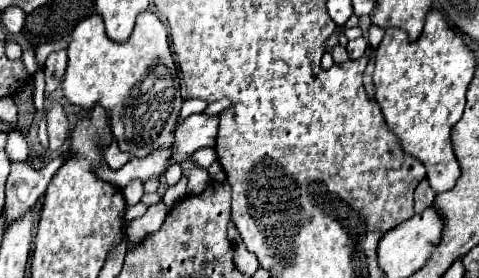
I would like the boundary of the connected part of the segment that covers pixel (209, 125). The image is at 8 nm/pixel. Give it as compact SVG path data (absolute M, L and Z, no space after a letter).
M204 112L190 114L188 120L176 128L176 140L174 140L174 150L170 156L170 166L184 162L198 148L214 146L216 132L218 132L218 116L208 116Z

